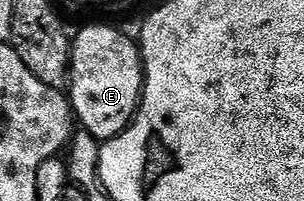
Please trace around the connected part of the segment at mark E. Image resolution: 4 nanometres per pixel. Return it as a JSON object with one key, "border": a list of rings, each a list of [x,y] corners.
{"border":[[[88,25],[71,38],[70,108],[79,128],[103,143],[126,131],[144,94],[140,46],[112,25]]]}

